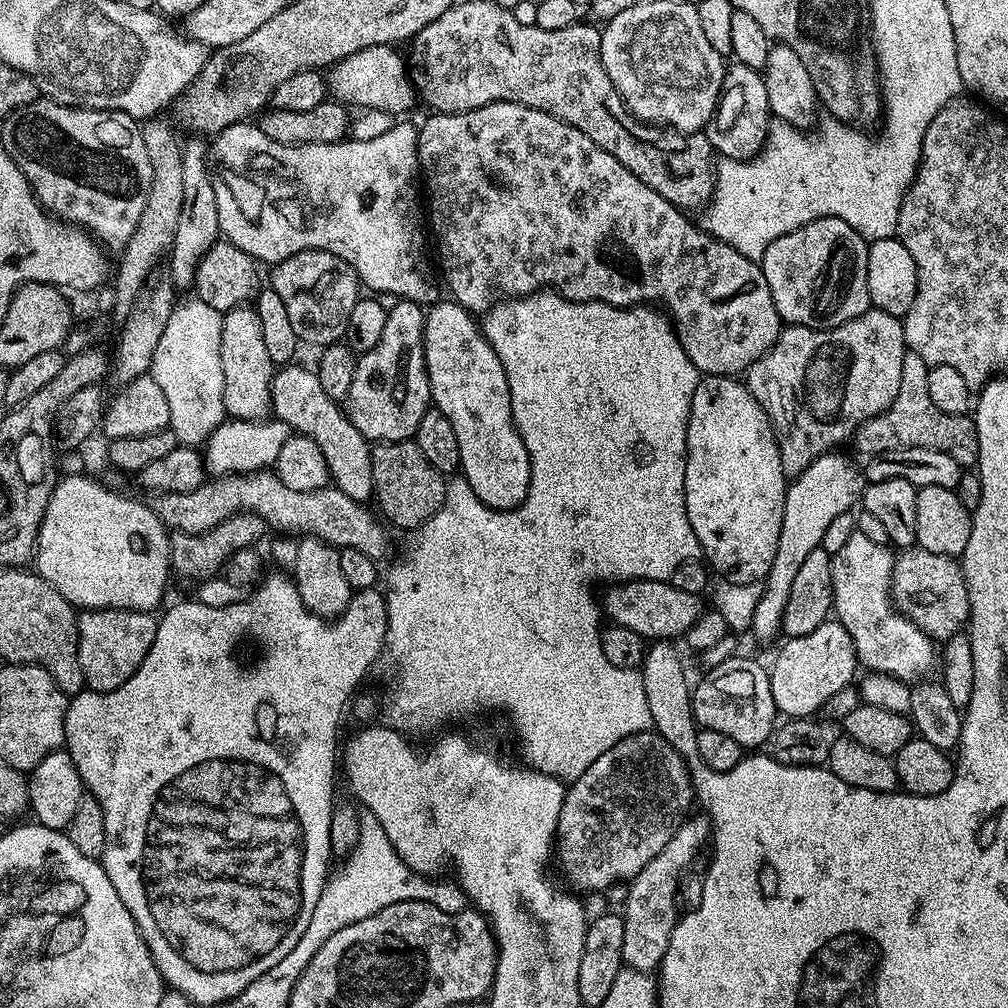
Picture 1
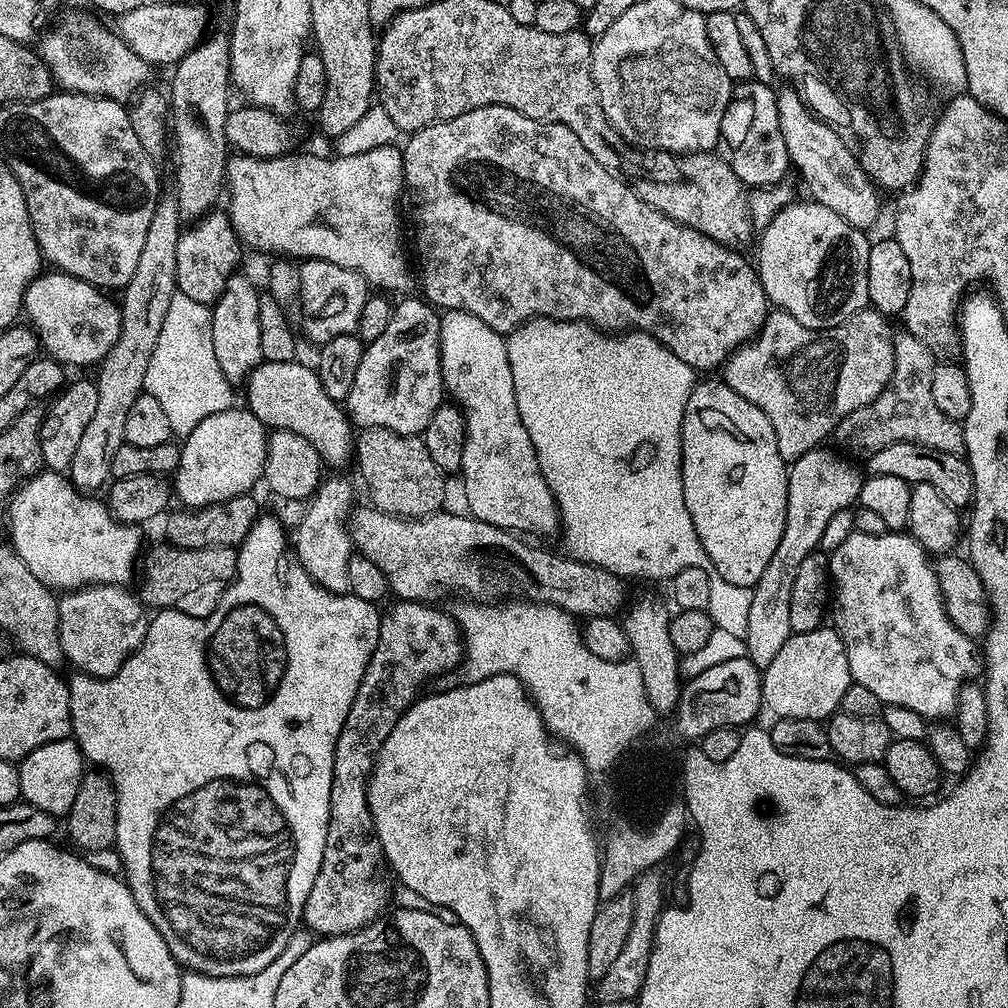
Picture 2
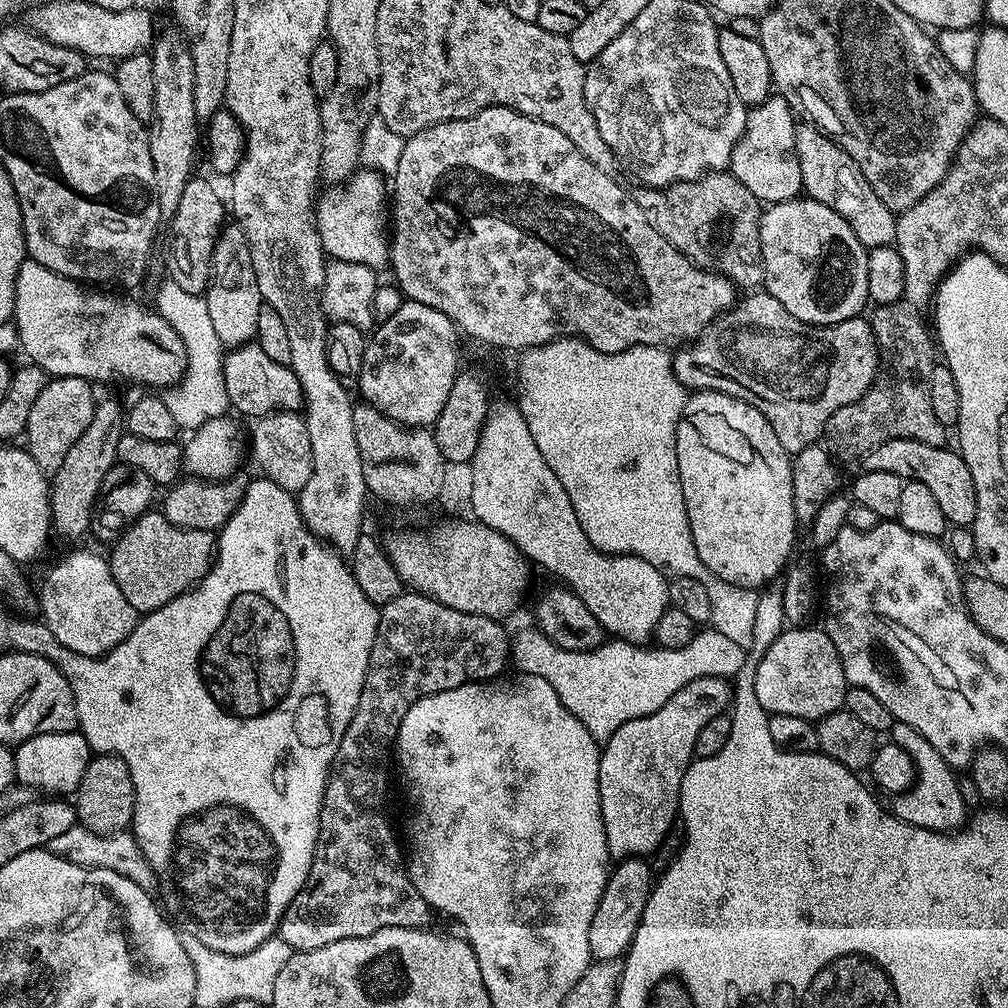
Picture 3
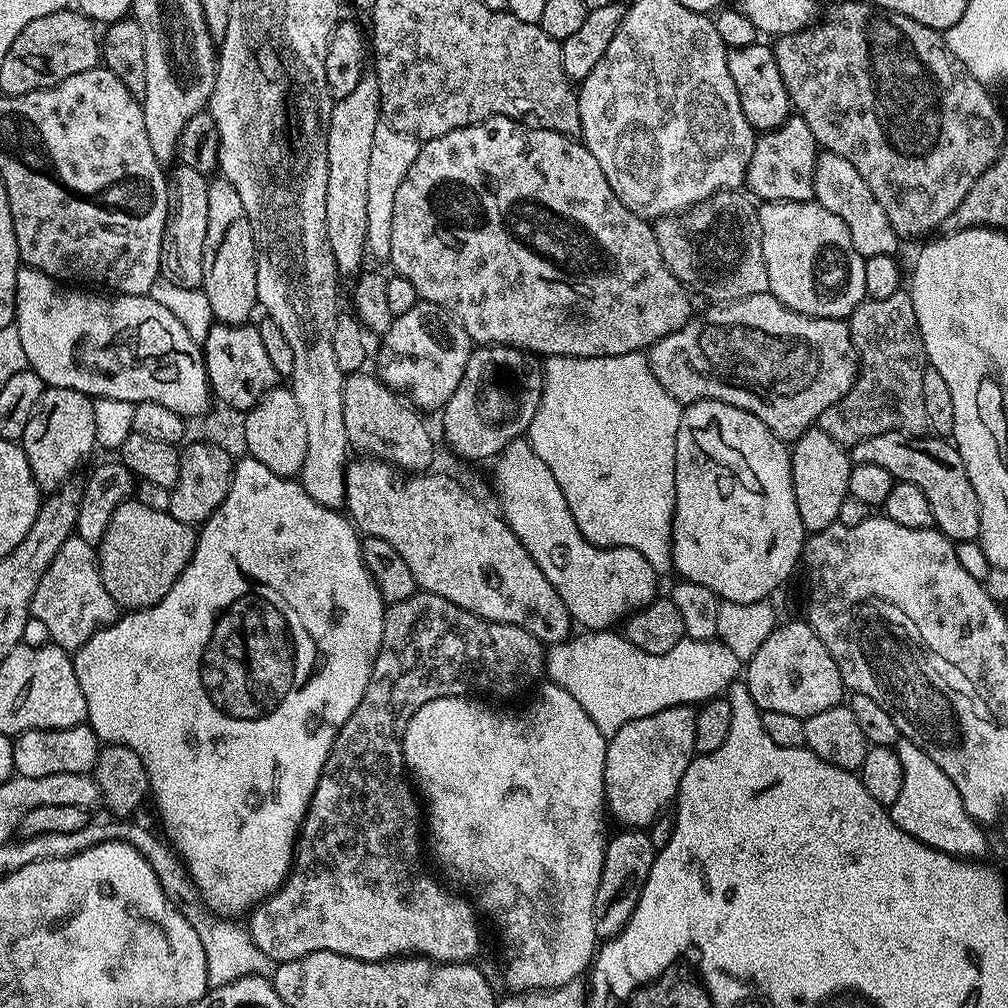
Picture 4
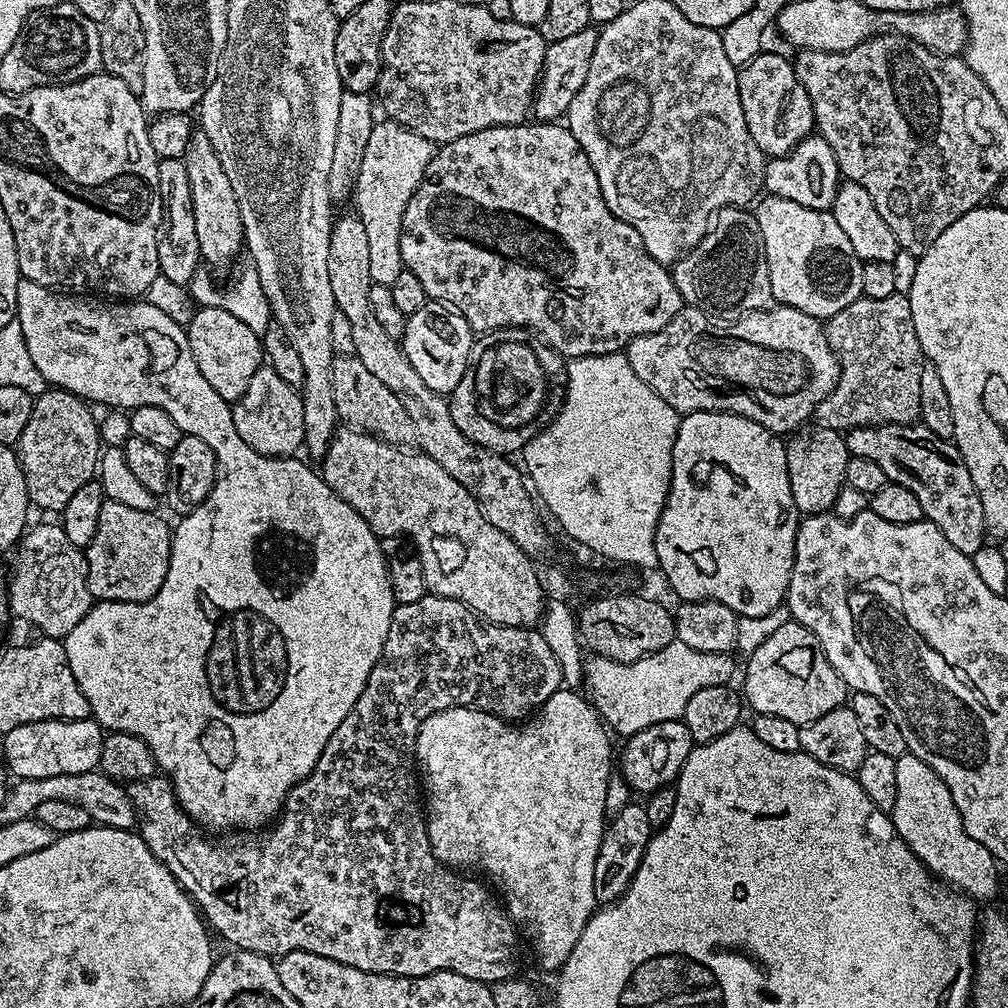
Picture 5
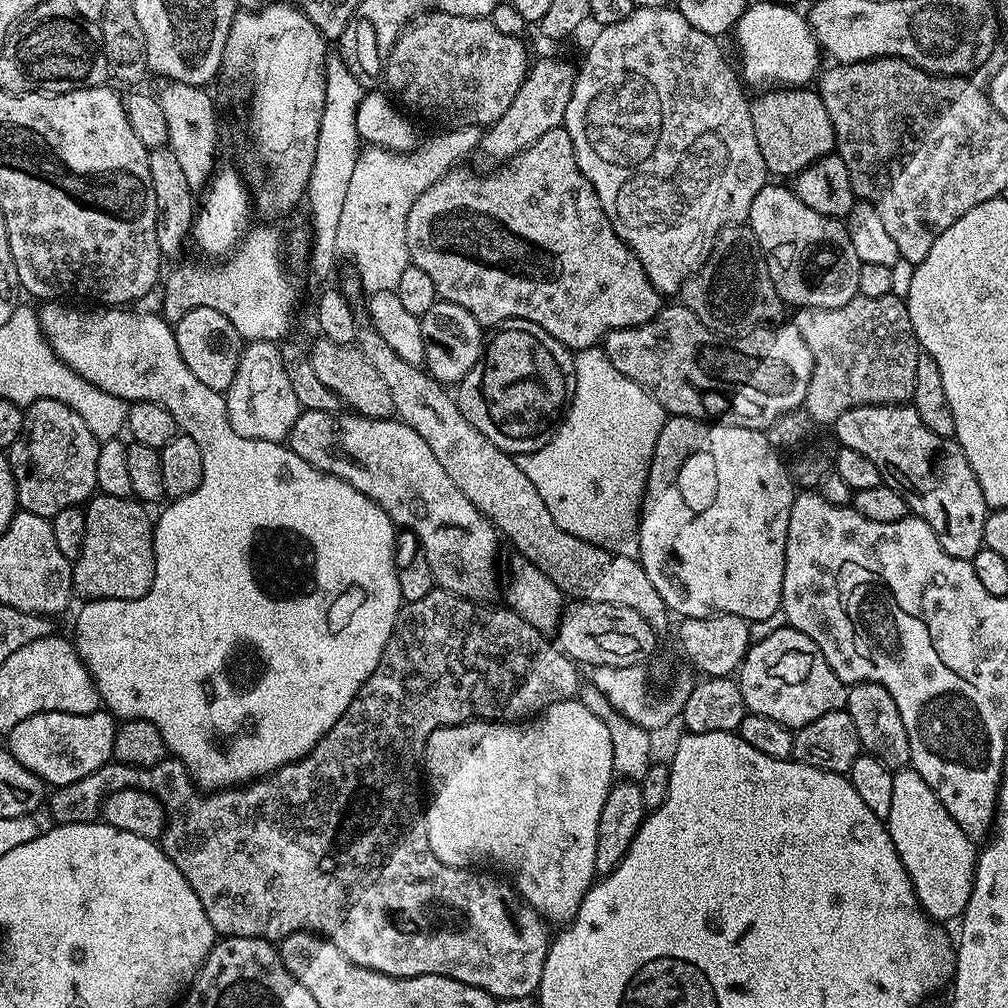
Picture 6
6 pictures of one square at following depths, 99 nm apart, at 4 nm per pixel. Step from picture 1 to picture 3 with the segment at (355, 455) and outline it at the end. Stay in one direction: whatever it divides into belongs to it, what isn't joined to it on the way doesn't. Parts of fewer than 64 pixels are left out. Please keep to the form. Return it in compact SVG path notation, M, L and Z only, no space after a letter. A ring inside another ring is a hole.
M254 342L242 344L225 355L224 381L229 405L244 416L259 418L272 412L300 412L304 407L302 382L291 366L274 362Z

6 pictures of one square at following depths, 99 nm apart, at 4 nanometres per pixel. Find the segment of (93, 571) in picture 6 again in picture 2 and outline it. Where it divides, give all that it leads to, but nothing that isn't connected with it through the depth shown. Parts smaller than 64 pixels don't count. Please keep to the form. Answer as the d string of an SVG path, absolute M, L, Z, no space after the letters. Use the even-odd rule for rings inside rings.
M159 542L142 556L142 575L138 596L149 609L163 610L183 605L187 596L195 594L207 584L227 585L236 579L237 549L227 548L174 548L167 542Z

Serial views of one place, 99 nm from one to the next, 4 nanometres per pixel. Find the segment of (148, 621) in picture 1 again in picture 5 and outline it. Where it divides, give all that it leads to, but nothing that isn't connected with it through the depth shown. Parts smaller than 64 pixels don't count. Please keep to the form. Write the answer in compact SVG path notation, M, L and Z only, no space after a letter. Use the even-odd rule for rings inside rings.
M56 522L56 524L36 524L33 528L31 525L20 537L14 555L16 555L16 561L12 564L12 581L7 581L6 584L11 615L15 619L17 616L18 619L33 624L40 631L37 633L63 641L64 636L70 634L70 630L74 630L74 626L78 626L82 618L86 618L94 603L86 582L88 563L84 561L84 552L78 546L74 546L70 538L66 538L63 523Z

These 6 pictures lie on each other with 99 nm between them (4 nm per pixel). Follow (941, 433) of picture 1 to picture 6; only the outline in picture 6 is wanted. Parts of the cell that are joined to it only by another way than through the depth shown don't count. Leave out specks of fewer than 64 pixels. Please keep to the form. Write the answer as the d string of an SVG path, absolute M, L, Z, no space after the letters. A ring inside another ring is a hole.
M857 294L850 302L846 302L837 308L796 308L794 323L802 338L806 338L806 346L810 346L810 354L814 358L814 374L810 378L810 390L806 390L806 398L802 405L803 411L808 413L809 421L813 425L828 424L835 425L846 410L854 410L858 406L870 406L871 404L908 404L914 394L914 381L918 358L922 354L920 343L916 341L916 335L910 322L907 303L897 296L883 296L882 298L866 298Z

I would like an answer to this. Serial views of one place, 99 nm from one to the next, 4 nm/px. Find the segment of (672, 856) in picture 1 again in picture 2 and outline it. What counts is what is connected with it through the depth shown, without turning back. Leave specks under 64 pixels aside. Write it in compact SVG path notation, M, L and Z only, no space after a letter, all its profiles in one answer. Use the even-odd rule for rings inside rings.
M651 870L645 872L636 880L630 895L634 902L634 923L630 926L630 935L626 938L626 943L622 946L618 958L614 958L614 966L606 970L606 974L595 985L594 996L604 1003L604 1006L610 1006L619 1000L629 1002L635 1001L640 994L640 987L646 978L646 966L650 966L650 954L654 946L656 937L656 927L660 913L666 907L664 901L664 884L660 881L659 871Z

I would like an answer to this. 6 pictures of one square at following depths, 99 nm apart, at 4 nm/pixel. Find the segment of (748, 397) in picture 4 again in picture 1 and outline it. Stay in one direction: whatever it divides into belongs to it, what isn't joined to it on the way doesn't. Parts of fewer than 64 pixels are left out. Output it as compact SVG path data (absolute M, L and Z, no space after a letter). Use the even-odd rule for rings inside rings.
M874 307L837 328L804 328L800 324L781 327L772 349L748 369L746 383L776 432L785 477L802 475L819 456L839 449L839 444L847 440L849 443L867 420L888 409L898 398L898 386L902 386L905 355L903 319Z

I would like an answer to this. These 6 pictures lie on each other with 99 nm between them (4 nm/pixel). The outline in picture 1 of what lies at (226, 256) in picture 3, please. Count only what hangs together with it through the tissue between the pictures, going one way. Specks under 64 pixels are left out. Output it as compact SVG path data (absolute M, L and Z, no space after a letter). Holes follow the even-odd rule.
M245 306L223 313L222 378L224 410L233 420L263 421L272 406L274 365L262 339L262 326L255 307Z

